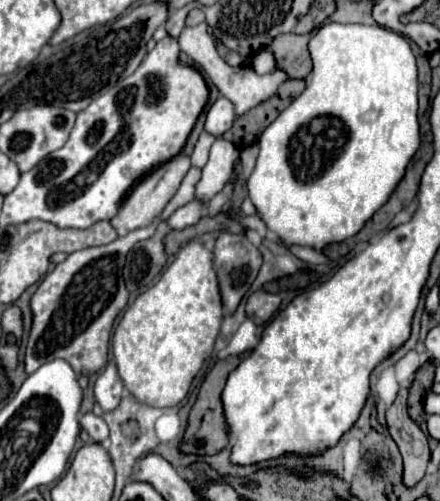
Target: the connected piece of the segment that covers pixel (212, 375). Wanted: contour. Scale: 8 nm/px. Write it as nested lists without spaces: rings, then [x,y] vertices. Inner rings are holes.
[[[227,357],[223,361],[217,361],[215,367],[207,373],[201,389],[199,389],[199,395],[197,395],[197,401],[189,413],[189,421],[187,421],[187,429],[185,429],[185,435],[183,435],[183,441],[179,445],[179,449],[183,453],[193,453],[193,455],[213,455],[213,453],[219,453],[227,443],[227,423],[225,423],[225,415],[223,415],[223,405],[221,405],[221,391],[225,387],[225,381],[227,381],[227,375],[239,365],[239,357]]]

